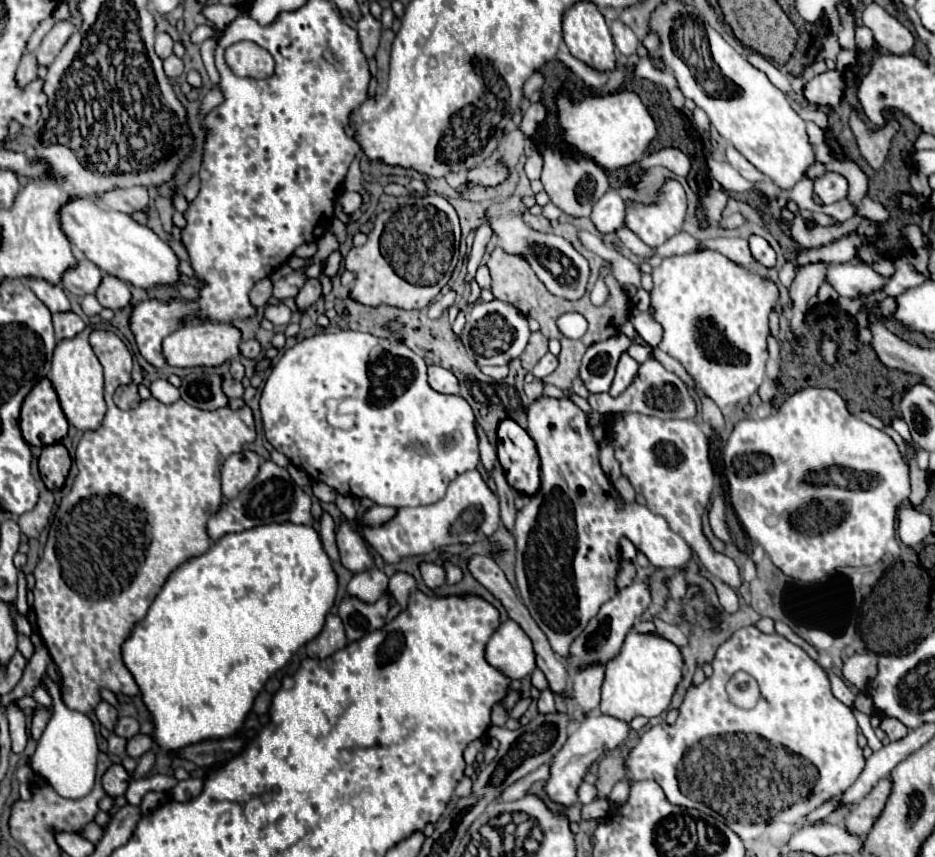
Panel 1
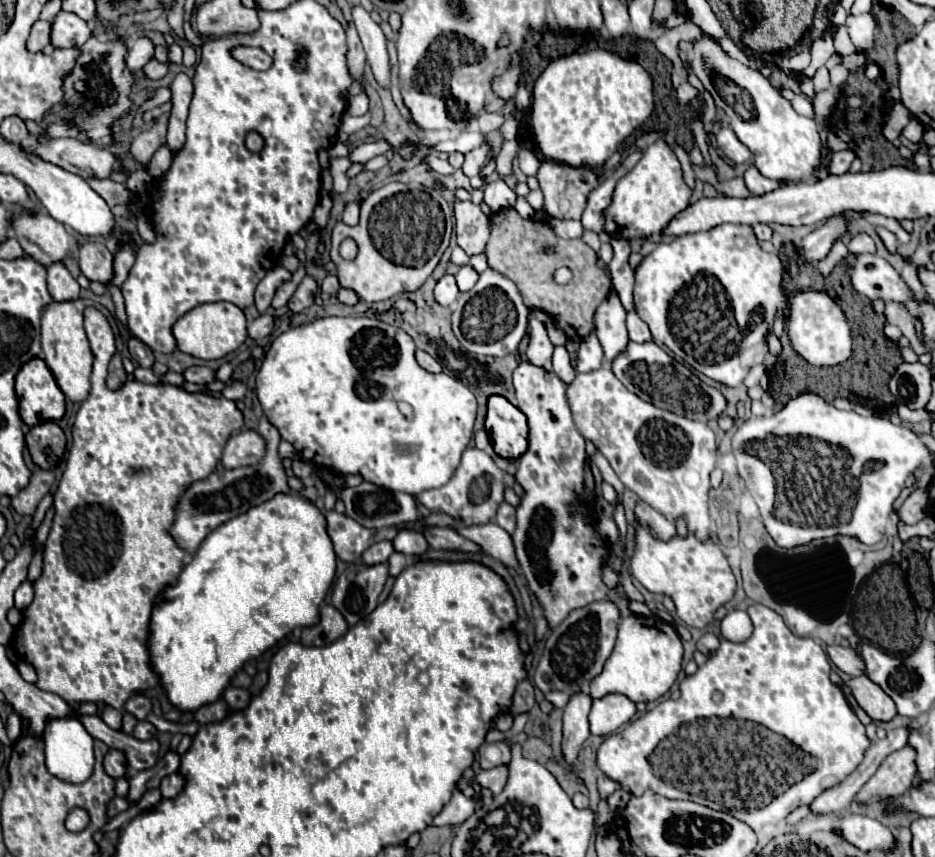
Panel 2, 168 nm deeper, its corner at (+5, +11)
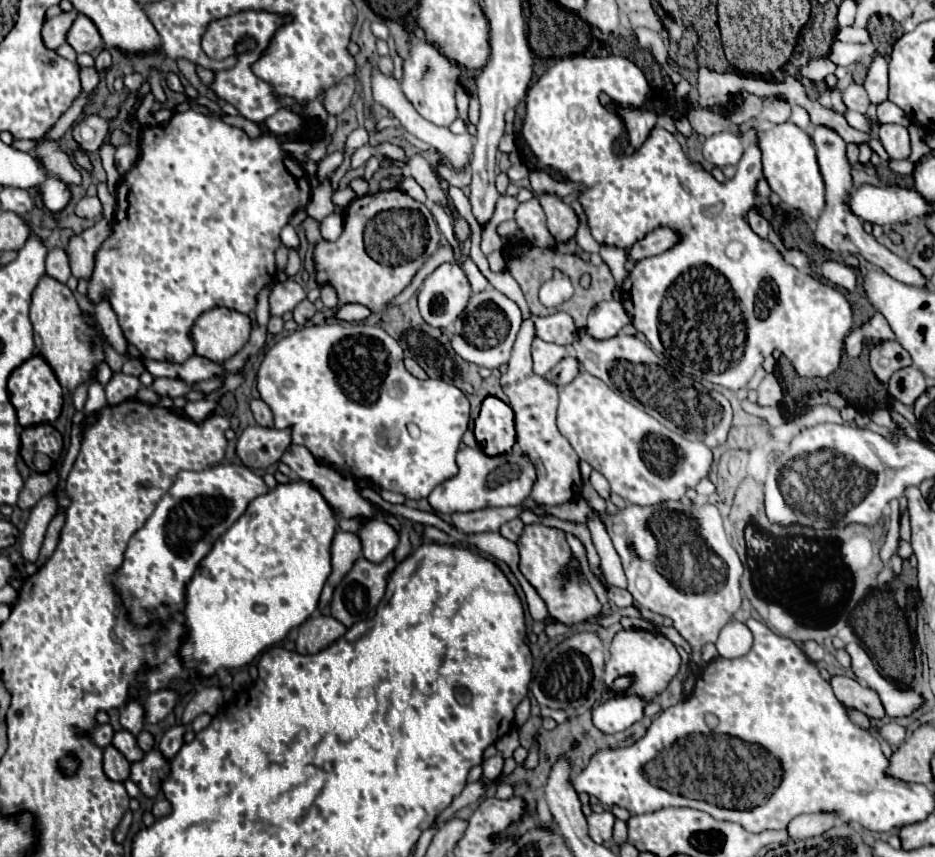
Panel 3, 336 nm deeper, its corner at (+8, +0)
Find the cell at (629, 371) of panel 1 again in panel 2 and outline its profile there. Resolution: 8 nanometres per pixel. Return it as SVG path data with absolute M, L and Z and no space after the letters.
M610 294L594 314L594 332L604 348L604 368L610 368L614 358L622 354L622 350L630 342L624 320L626 312L616 294Z

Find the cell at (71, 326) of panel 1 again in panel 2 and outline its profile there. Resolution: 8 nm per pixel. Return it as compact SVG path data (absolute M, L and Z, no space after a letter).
M58 262L48 268L48 292L50 292L52 300L56 300L56 302L74 302L74 300L78 300L80 286L70 276L66 266Z

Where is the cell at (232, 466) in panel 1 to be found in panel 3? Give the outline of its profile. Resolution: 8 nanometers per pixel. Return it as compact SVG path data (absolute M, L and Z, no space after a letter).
M247 427L237 441L239 459L251 469L267 469L277 463L283 455L283 449L291 445L291 429L275 429L275 427Z

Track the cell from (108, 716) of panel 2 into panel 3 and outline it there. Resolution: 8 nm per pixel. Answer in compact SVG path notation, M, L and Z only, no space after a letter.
M117 731L115 737L113 737L113 745L131 761L141 761L145 757L145 753L139 749L137 741L135 741L135 735L129 733L129 731Z

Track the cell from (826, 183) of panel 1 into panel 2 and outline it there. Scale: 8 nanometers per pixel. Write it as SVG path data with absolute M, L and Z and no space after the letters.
M842 150L842 152L834 152L832 158L830 158L830 164L828 164L828 174L846 174L852 160L856 158L856 154L852 150Z

